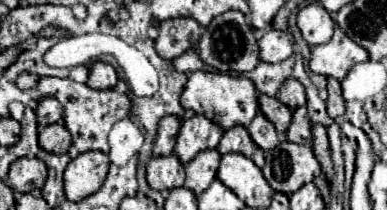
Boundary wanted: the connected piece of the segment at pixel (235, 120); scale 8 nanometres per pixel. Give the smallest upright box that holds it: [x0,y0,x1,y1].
[182,71,260,129]

